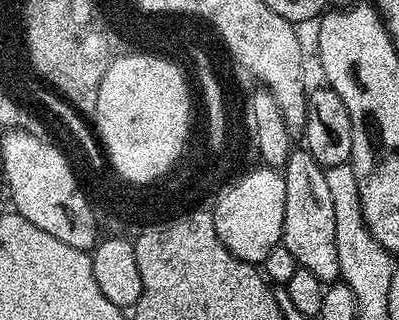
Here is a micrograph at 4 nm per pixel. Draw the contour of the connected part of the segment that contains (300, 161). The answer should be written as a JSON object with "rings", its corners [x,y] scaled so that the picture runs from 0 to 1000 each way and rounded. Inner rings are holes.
{"rings":[[[744,456],[727,472],[709,547],[719,581],[719,631],[704,759],[729,781],[729,806],[739,806],[749,838],[779,844],[789,869],[822,894],[852,866],[855,847],[850,781],[840,781],[840,644],[830,644],[815,528],[789,506],[764,459]]]}

